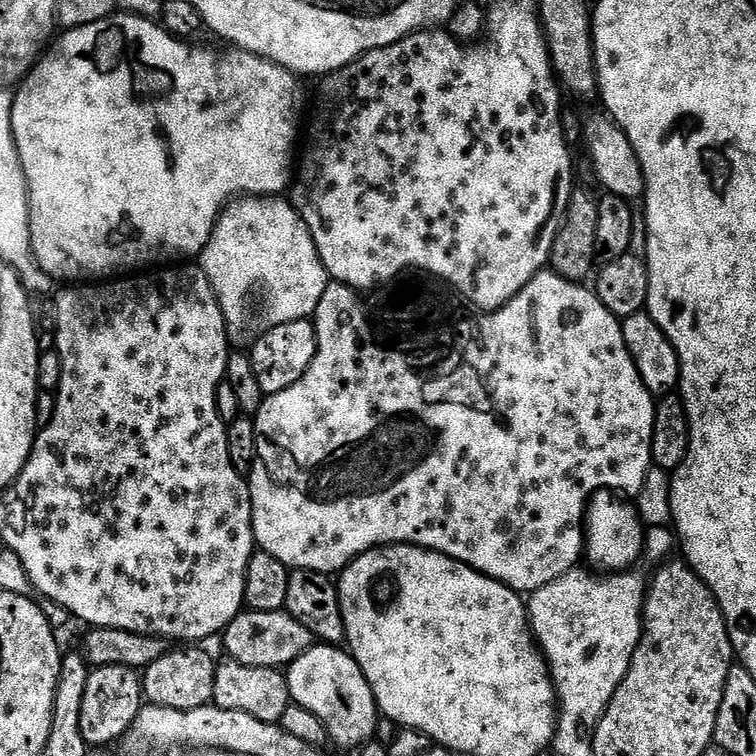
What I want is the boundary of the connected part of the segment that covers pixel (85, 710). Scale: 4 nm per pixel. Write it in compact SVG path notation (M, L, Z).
M126 666L93 667L88 673L86 694L82 694L80 729L85 744L95 746L123 741L134 718L138 718L143 700L142 676L137 669Z

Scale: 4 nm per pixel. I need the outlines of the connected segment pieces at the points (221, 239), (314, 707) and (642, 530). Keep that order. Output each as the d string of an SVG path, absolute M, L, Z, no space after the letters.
M248 194L229 203L221 211L212 230L212 237L198 257L199 267L204 269L220 303L224 322L228 325L228 338L233 345L251 345L257 336L269 332L274 326L282 326L282 322L315 317L318 302L330 283L306 222L287 199L280 199L284 198L276 194Z
M327 642L317 643L293 664L287 665L288 689L292 703L310 710L326 726L328 739L340 748L355 748L369 743L376 732L382 713L370 682L362 674L352 653Z
M601 490L592 495L588 501L586 509L586 560L593 564L593 569L601 568L604 574L619 574L631 569L636 559L643 557L646 552L646 528L640 518L640 513L636 511L631 503L628 504L615 491Z

